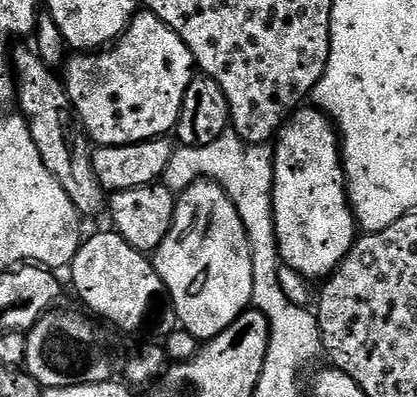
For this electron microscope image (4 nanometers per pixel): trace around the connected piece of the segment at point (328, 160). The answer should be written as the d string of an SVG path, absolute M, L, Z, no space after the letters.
M303 105L291 114L276 136L274 152L274 224L278 252L285 266L296 269L307 281L325 281L348 257L356 242L356 224L346 196L346 174L342 168L342 144L333 119L313 105Z

